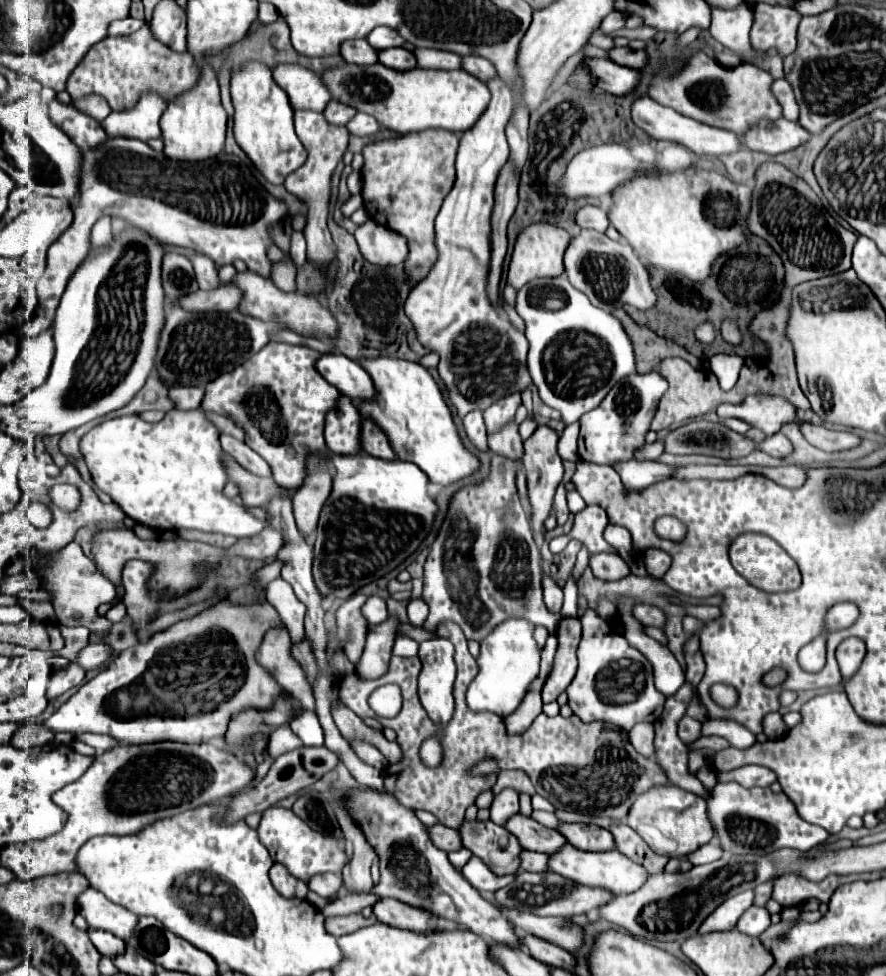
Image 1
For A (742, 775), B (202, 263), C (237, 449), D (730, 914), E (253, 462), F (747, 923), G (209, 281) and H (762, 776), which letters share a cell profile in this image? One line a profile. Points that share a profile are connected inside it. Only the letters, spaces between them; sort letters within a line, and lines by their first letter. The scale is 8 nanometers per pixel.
A H
B G
C E
D
F

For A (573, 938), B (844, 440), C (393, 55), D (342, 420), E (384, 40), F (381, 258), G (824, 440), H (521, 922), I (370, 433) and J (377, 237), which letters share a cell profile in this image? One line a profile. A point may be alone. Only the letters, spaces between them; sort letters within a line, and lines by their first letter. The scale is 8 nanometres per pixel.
A H
B G
C
D
E
F J
I

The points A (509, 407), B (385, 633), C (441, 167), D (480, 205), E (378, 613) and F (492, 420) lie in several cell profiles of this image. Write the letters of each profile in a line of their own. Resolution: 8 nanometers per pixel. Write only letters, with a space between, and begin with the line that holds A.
A F
B
C
D
E

